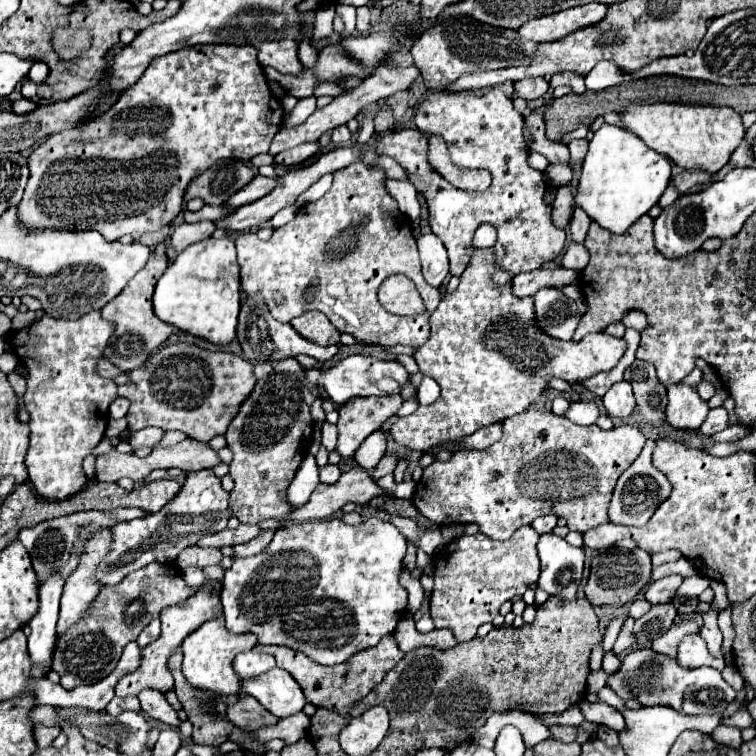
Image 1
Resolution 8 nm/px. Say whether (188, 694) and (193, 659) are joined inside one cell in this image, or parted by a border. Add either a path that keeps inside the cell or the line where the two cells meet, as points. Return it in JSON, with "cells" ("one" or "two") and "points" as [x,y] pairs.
{"cells":"two","points":[[181,646],[183,651],[181,670],[184,677],[194,687],[223,695],[227,700]]}

